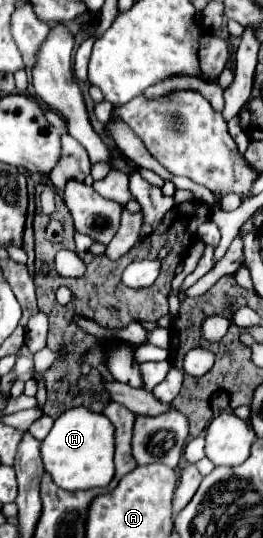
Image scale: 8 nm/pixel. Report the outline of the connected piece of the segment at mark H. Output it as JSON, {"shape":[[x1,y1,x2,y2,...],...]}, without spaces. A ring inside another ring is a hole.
{"shape":[[83,406,63,412,47,438,41,442,41,460,45,472,53,482,67,490,87,490,87,488,105,488,113,478,113,424,103,414,95,414]]}

